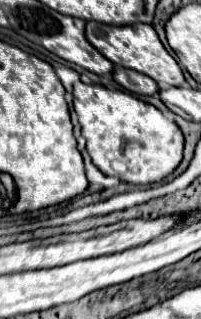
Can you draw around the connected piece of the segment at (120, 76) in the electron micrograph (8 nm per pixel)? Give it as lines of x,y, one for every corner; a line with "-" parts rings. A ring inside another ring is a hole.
114,67
114,79
118,85
122,85
126,91
134,95
156,95
158,93
158,83
154,79
150,79
148,75
136,73
132,69

